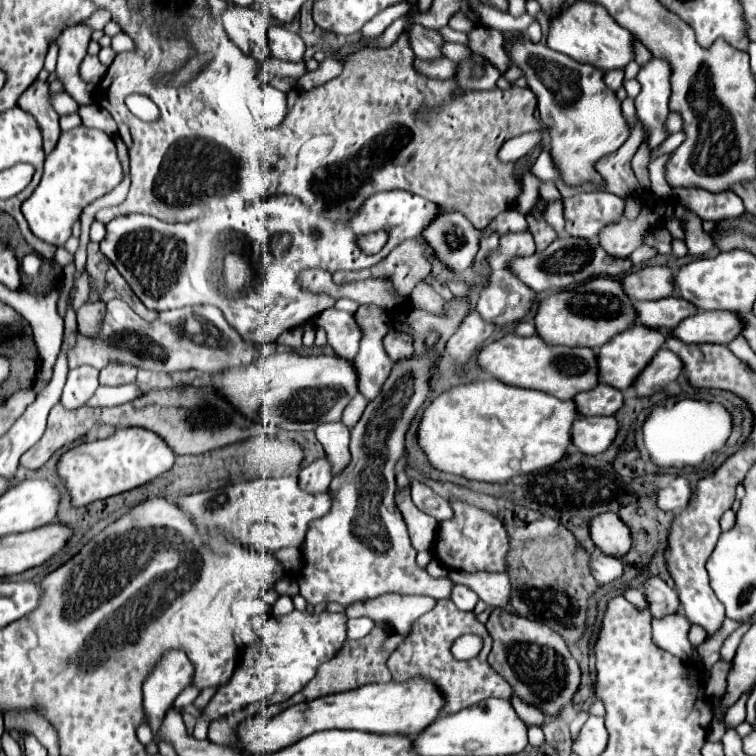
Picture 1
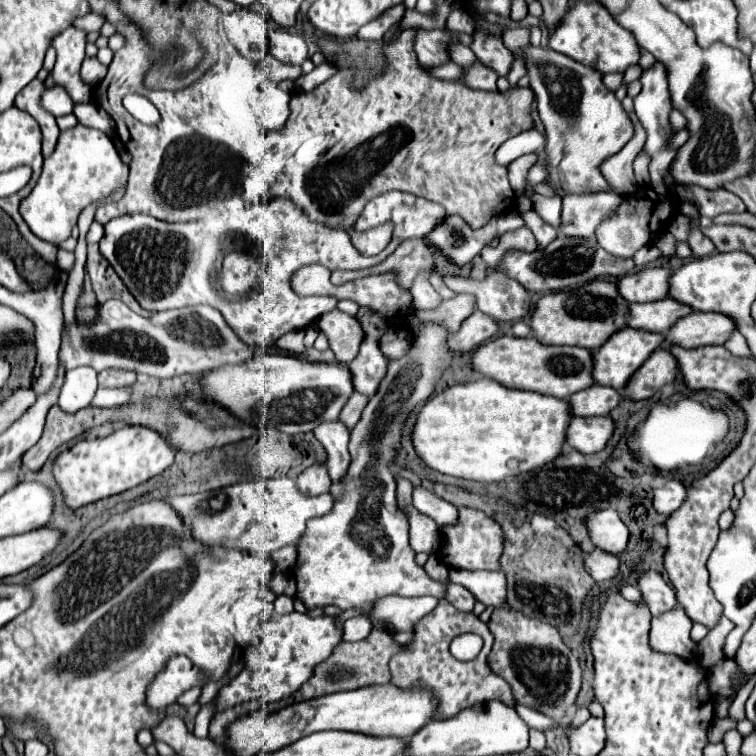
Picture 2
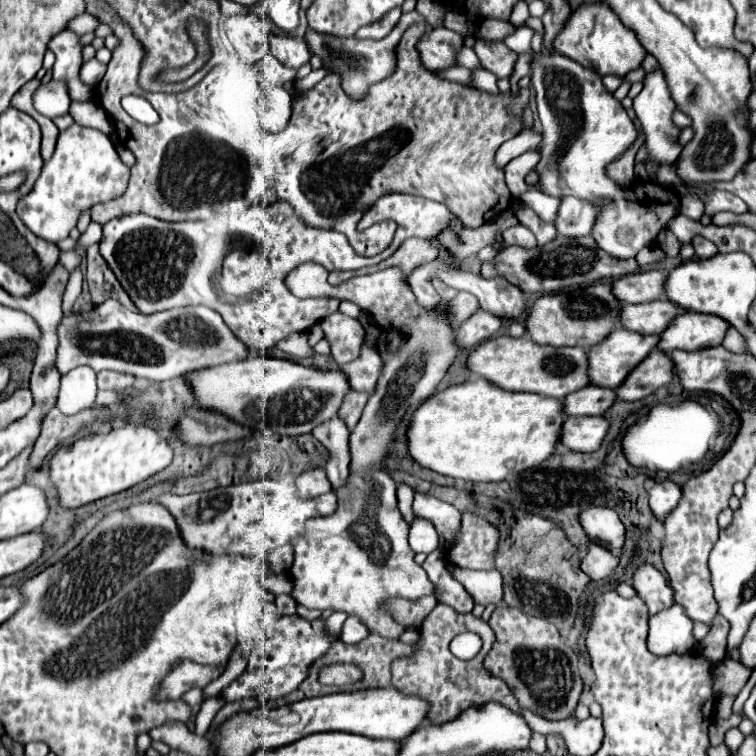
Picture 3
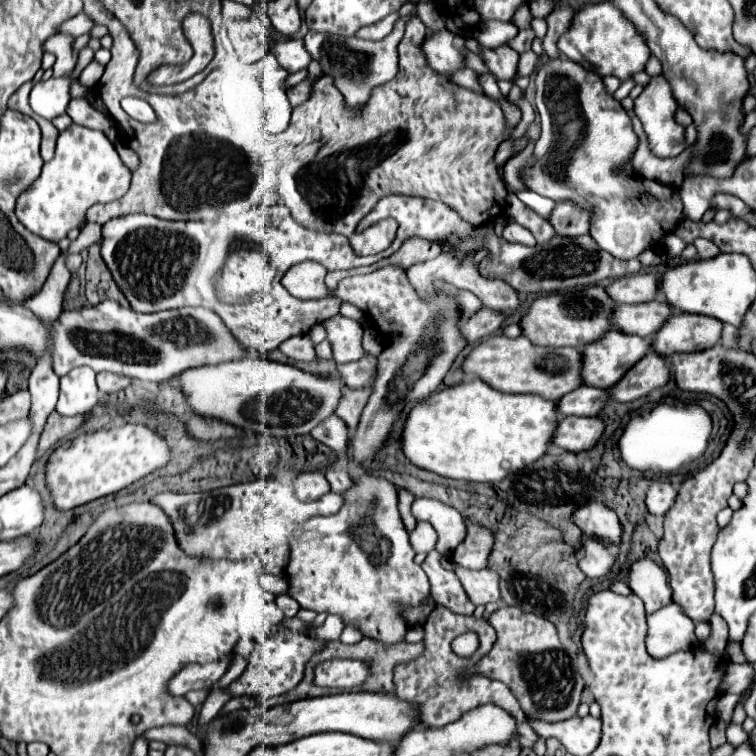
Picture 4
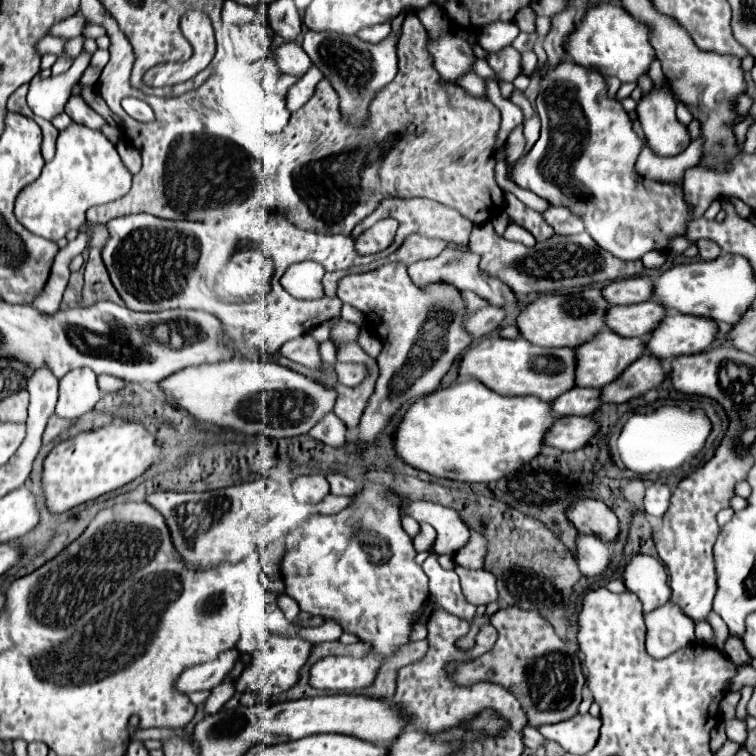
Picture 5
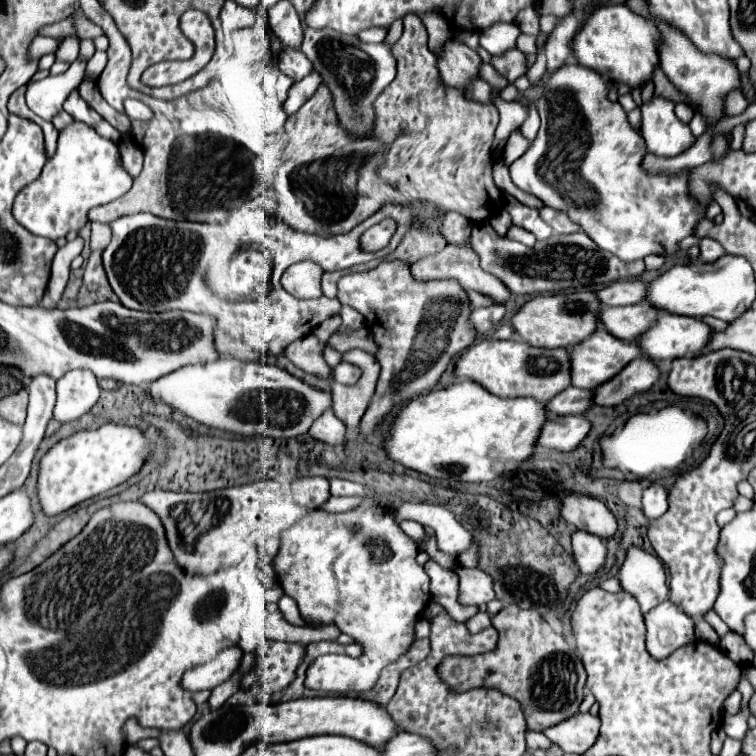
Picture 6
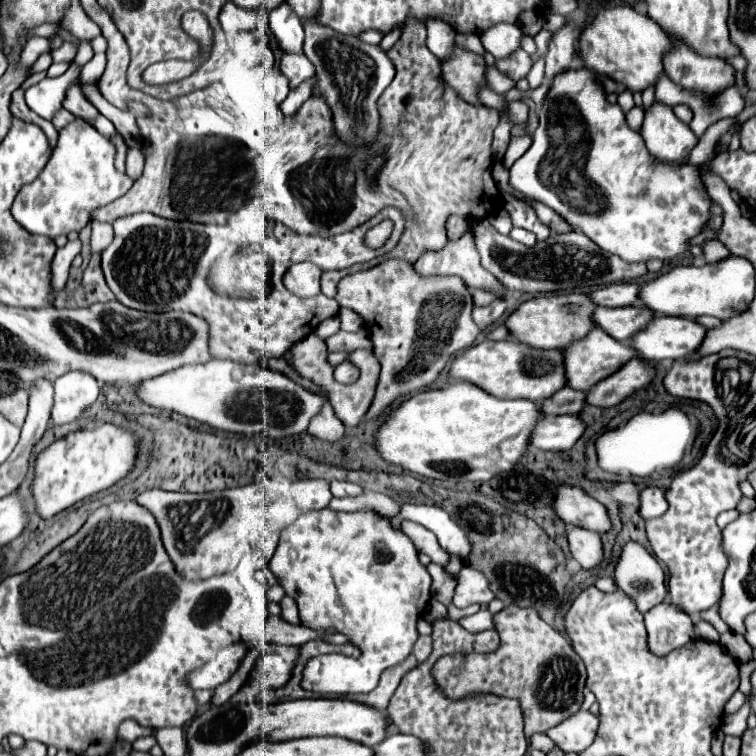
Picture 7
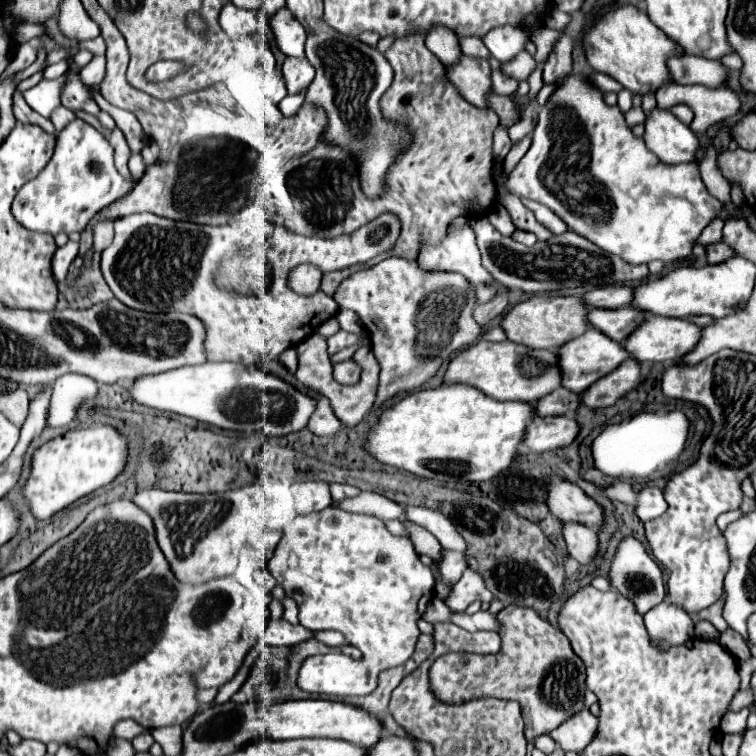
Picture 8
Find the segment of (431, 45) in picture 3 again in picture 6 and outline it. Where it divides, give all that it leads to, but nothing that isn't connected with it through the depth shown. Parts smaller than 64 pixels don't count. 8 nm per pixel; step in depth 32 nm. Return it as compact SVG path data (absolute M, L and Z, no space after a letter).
M452 38L442 44L442 50L436 52L436 66L440 70L440 76L444 84L452 84L454 88L462 88L466 96L470 98L466 90L466 82L478 74L480 56L468 48L464 42Z

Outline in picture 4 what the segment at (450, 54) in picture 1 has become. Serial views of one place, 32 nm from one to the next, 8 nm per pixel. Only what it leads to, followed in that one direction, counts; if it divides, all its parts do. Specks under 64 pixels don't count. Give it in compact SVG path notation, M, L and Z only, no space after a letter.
M467 51L467 53L466 53L465 66L467 68L471 68L478 74L484 74L484 73L488 72L488 68L484 64L482 58L471 51Z

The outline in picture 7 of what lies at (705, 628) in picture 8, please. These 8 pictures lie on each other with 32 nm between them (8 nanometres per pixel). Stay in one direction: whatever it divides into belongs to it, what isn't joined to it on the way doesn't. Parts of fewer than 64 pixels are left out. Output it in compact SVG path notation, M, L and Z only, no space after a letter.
M698 620L696 622L696 638L702 638L702 640L708 640L708 642L718 642L720 640L720 634L704 620Z

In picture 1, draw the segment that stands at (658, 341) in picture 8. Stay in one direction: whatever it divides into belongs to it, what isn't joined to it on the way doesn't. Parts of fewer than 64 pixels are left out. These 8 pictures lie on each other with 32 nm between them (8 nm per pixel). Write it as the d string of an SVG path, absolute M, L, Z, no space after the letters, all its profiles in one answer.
M700 310L696 316L690 316L688 320L682 320L672 334L686 344L702 344L702 342L714 342L714 344L728 344L732 342L744 328L744 320L736 312L726 310Z

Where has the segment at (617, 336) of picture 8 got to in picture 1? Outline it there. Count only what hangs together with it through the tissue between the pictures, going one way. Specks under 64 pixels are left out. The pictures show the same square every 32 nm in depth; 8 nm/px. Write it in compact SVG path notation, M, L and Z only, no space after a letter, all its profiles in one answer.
M668 296L660 300L636 302L636 312L638 312L636 322L668 332L676 328L676 324L680 324L684 318L694 316L698 308L694 308L694 304L688 304L688 300L680 296Z

